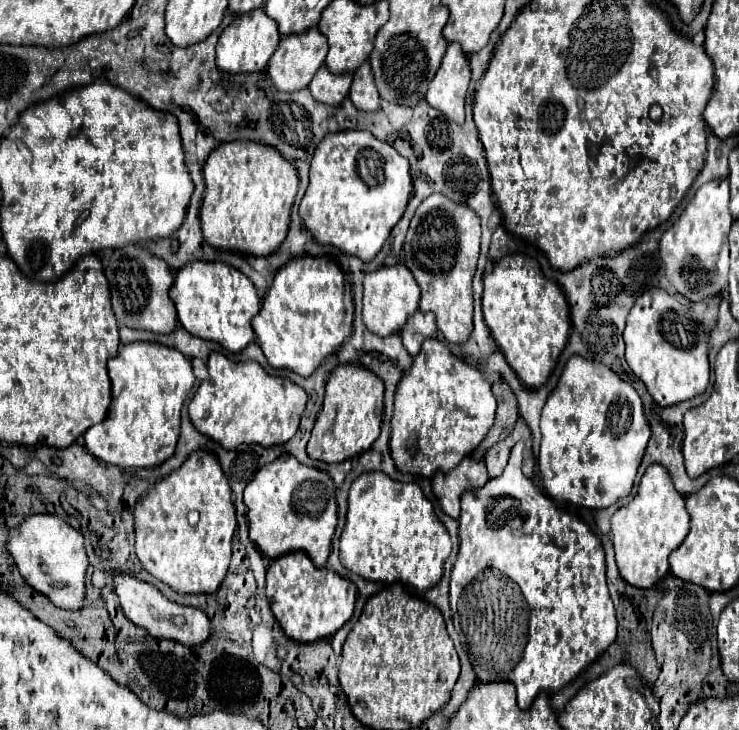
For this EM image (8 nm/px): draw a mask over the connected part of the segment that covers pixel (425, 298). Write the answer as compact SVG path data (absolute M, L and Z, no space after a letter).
M431 194L417 208L405 244L403 244L403 262L413 272L417 284L421 286L421 312L433 312L437 318L437 328L443 336L453 344L465 344L473 332L473 288L471 280L477 268L479 258L479 242L481 242L481 220L479 216L465 204L457 204L443 194Z

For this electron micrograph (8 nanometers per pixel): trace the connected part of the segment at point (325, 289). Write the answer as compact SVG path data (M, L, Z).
M299 256L277 270L261 312L251 320L251 326L257 344L273 368L287 368L301 376L311 376L351 336L353 312L351 286L341 268L325 256Z

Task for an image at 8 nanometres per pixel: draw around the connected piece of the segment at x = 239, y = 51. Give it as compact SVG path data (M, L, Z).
M257 8L249 14L237 16L219 36L217 42L217 70L227 72L227 74L253 74L253 72L263 72L273 56L273 52L279 46L279 30L277 22L265 14L263 8Z

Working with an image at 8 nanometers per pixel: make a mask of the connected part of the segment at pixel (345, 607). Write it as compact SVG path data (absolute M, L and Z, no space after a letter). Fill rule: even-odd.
M291 552L271 562L267 570L267 598L273 616L291 640L315 642L333 636L353 616L357 588L333 570L315 568L303 552Z

